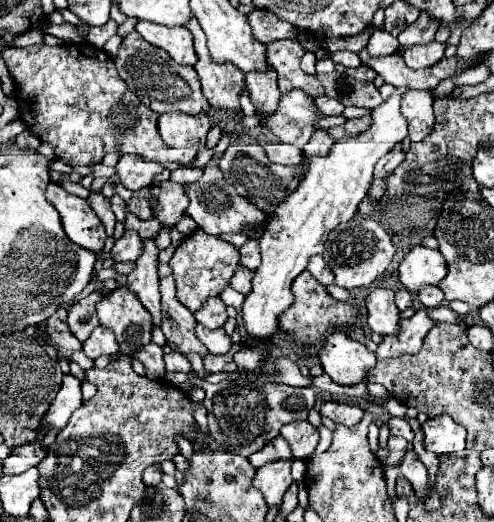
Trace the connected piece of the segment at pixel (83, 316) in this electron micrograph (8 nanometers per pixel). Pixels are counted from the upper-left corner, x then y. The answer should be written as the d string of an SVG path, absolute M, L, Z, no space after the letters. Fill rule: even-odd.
M100 291L90 293L88 297L80 299L76 305L72 305L68 309L68 327L70 333L78 339L78 341L86 341L90 337L90 333L100 325L98 323L98 315L96 315L96 303L102 299Z

